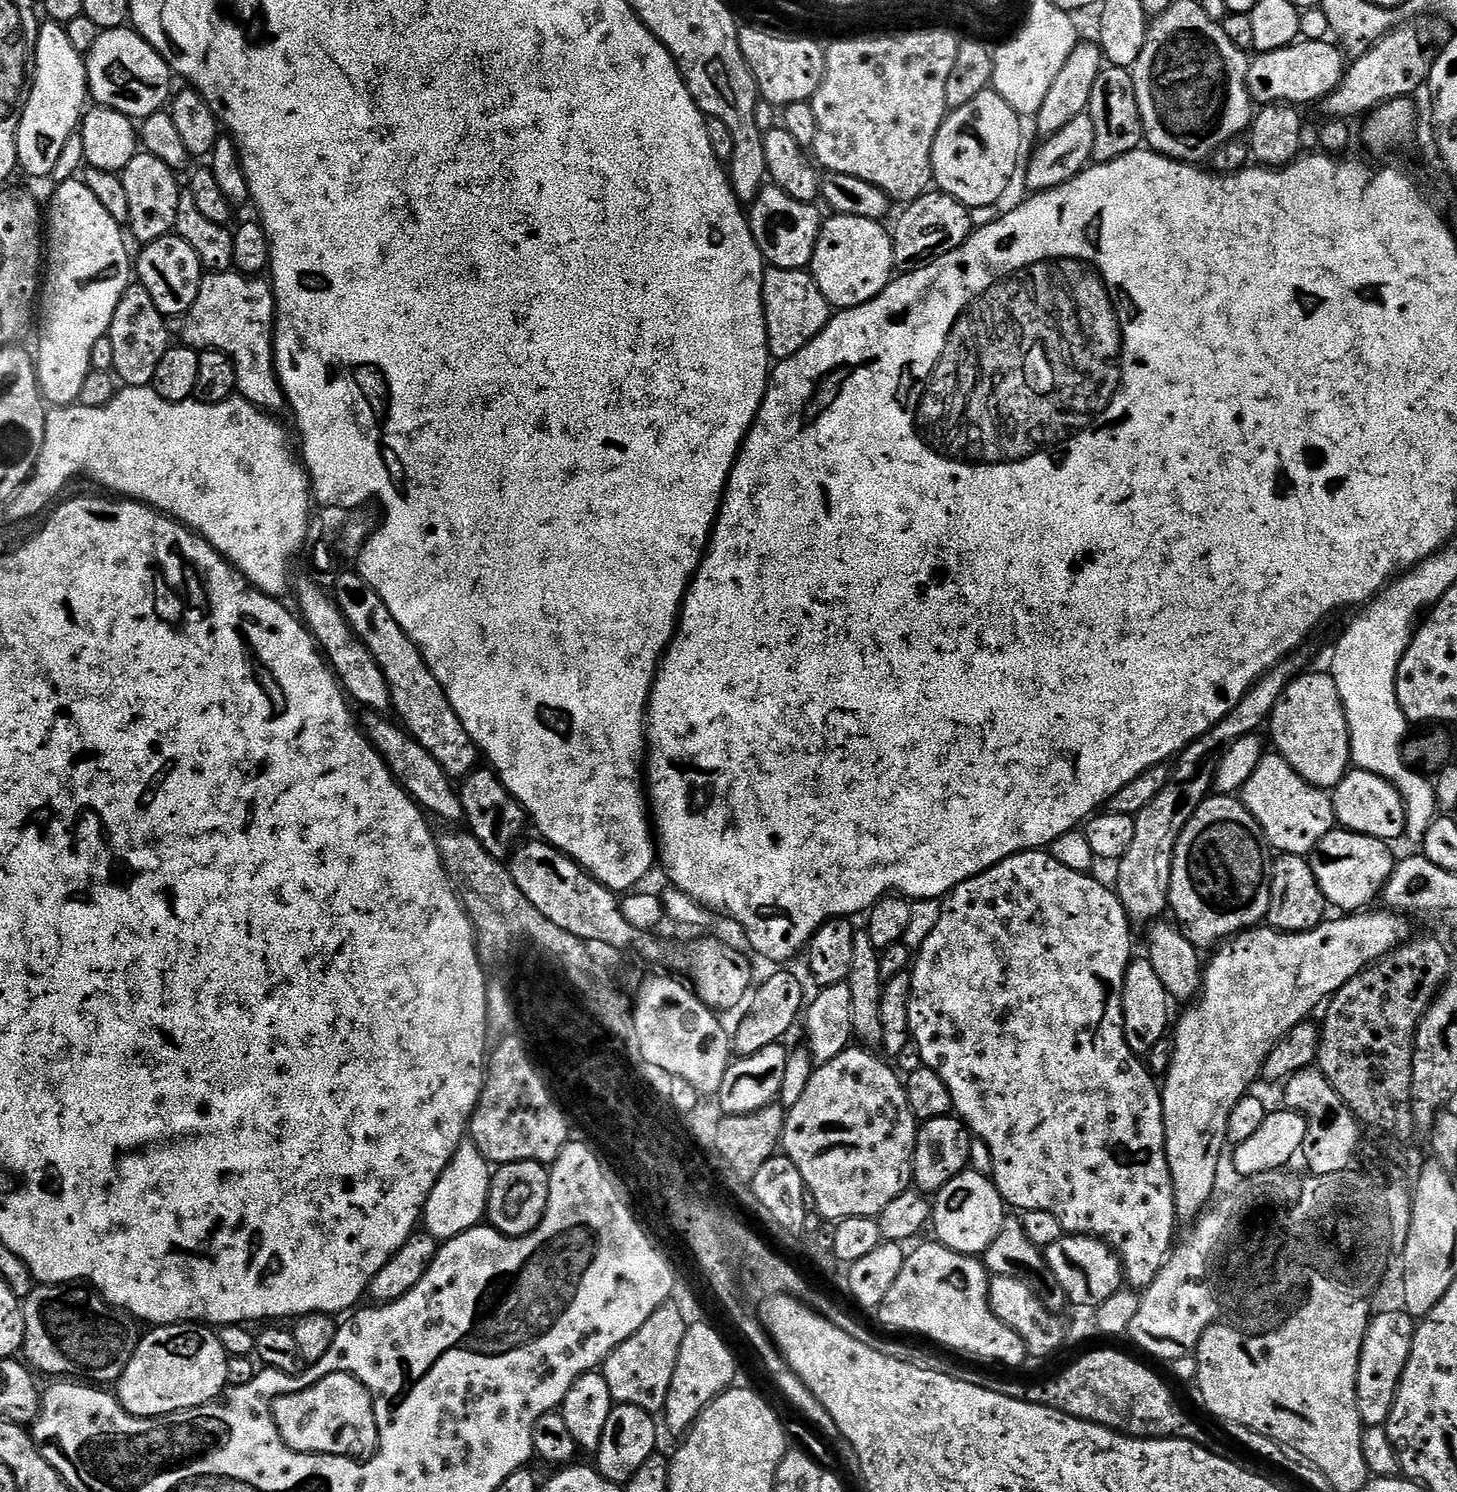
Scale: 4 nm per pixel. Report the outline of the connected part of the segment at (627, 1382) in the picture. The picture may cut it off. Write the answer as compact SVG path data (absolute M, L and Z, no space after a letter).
M665 1306L654 1310L646 1322L626 1342L622 1342L604 1359L602 1375L616 1404L629 1404L639 1408L656 1410L672 1380L673 1368L678 1360L678 1350L686 1327L679 1316L679 1309Z

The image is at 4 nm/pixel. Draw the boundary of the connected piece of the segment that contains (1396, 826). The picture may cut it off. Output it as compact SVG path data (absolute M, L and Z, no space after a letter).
M1350 770L1344 775L1342 782L1338 782L1338 786L1331 789L1330 795L1337 825L1343 831L1357 832L1385 842L1393 842L1392 840L1405 835L1408 811L1404 808L1404 799L1399 790L1388 780L1369 772Z

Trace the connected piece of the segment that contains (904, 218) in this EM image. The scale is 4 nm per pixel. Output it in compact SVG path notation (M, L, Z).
M929 190L917 200L911 201L908 208L896 220L896 229L891 229L892 263L897 269L904 272L915 272L925 264L952 252L962 246L972 235L974 223L969 209L959 204L953 196L948 196L939 190Z

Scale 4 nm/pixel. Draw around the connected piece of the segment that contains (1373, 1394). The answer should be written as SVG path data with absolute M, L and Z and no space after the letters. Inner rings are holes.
M1403 1310L1380 1312L1368 1321L1356 1368L1356 1410L1364 1426L1384 1426L1396 1401L1400 1379L1412 1352L1413 1317Z

